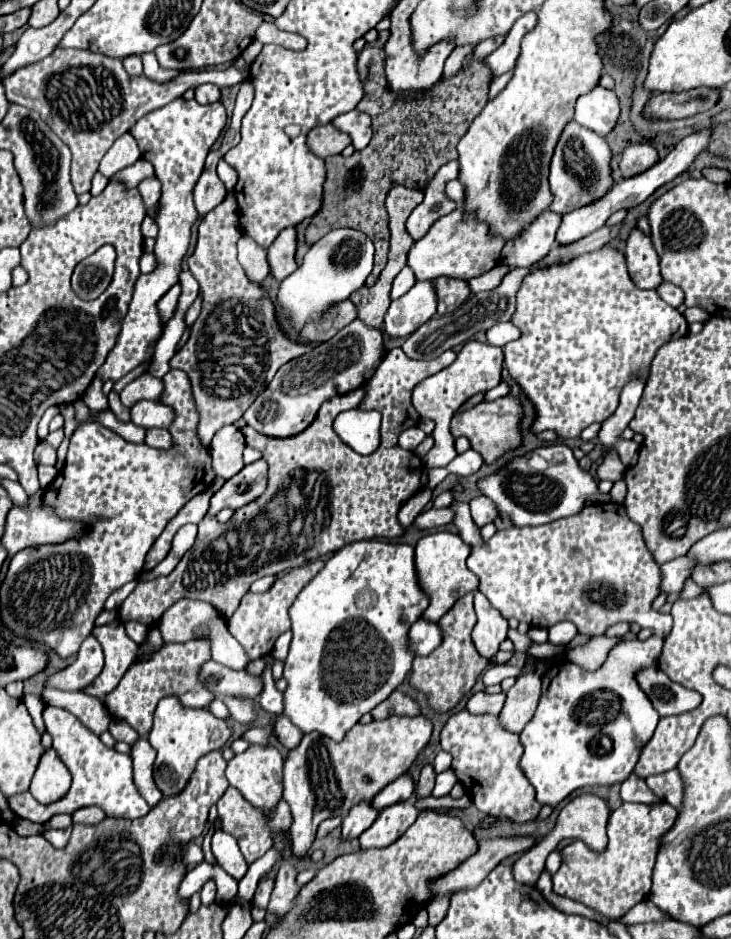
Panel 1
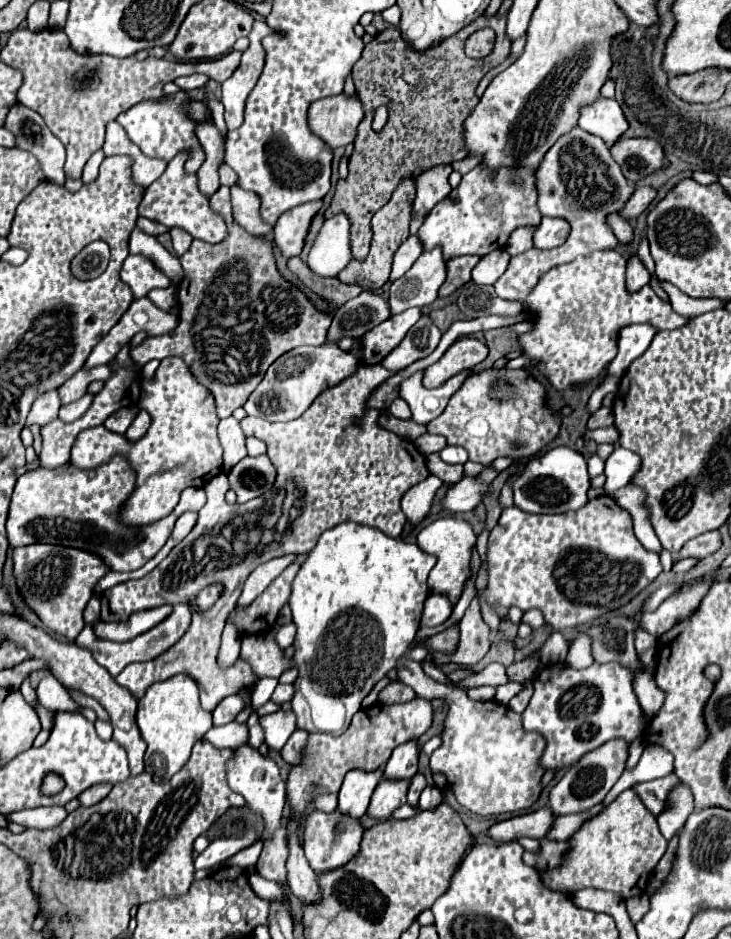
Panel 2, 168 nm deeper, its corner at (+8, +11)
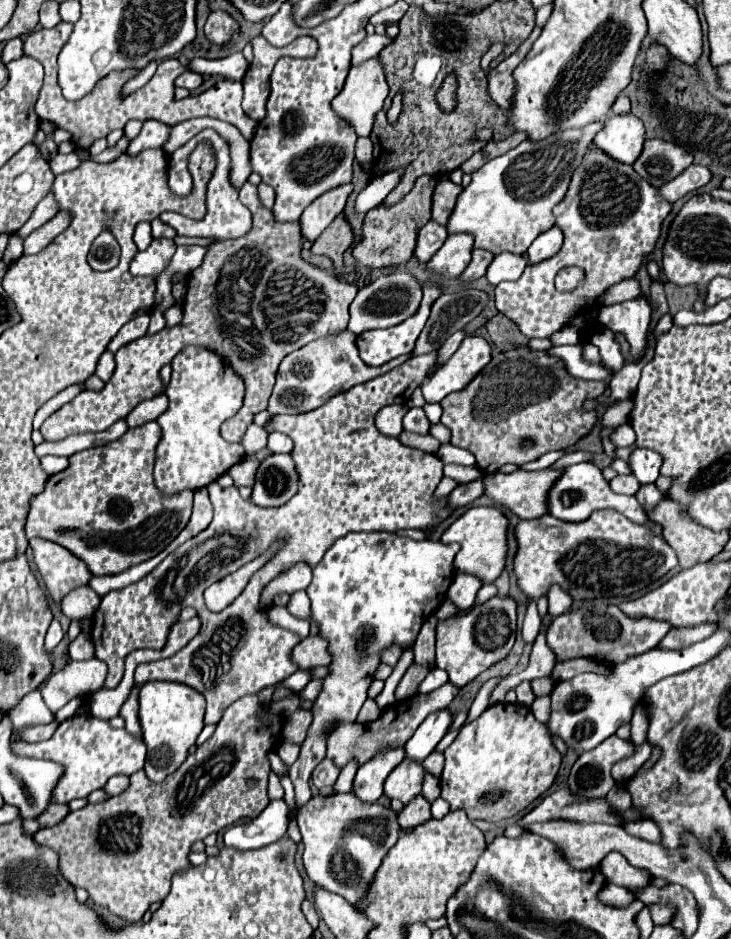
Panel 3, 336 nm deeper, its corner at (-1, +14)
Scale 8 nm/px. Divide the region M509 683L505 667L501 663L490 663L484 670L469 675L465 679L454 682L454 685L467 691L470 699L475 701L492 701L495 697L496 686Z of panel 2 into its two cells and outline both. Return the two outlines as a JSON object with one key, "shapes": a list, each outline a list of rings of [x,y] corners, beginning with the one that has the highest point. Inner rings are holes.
{"shapes":[[[[494,662],[486,666],[484,670],[454,682],[454,685],[459,689],[463,689],[463,691],[466,691],[473,687],[484,685],[496,687],[505,685],[506,683],[509,683],[509,681],[505,673],[505,667],[501,665],[501,663]]],[[[484,685],[466,690],[466,694],[468,694],[470,699],[474,699],[475,701],[492,701],[495,697],[495,689],[496,687],[492,685]]]]}

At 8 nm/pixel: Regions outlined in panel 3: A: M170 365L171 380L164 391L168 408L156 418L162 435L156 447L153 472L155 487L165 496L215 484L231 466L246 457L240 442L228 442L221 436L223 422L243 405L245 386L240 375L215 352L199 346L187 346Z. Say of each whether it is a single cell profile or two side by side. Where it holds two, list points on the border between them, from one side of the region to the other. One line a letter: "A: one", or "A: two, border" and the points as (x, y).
A: one

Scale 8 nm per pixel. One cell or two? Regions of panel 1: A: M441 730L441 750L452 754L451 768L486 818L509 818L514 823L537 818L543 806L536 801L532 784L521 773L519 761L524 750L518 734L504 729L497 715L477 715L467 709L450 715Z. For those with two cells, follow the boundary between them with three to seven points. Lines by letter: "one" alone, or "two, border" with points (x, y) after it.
A: one

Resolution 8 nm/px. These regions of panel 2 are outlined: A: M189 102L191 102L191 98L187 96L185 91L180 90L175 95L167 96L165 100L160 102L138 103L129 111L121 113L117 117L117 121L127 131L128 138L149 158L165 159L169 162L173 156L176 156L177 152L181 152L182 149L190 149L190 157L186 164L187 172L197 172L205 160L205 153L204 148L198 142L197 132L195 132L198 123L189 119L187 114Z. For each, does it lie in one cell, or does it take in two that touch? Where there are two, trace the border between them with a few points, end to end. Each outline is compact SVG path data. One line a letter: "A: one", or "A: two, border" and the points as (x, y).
A: one

